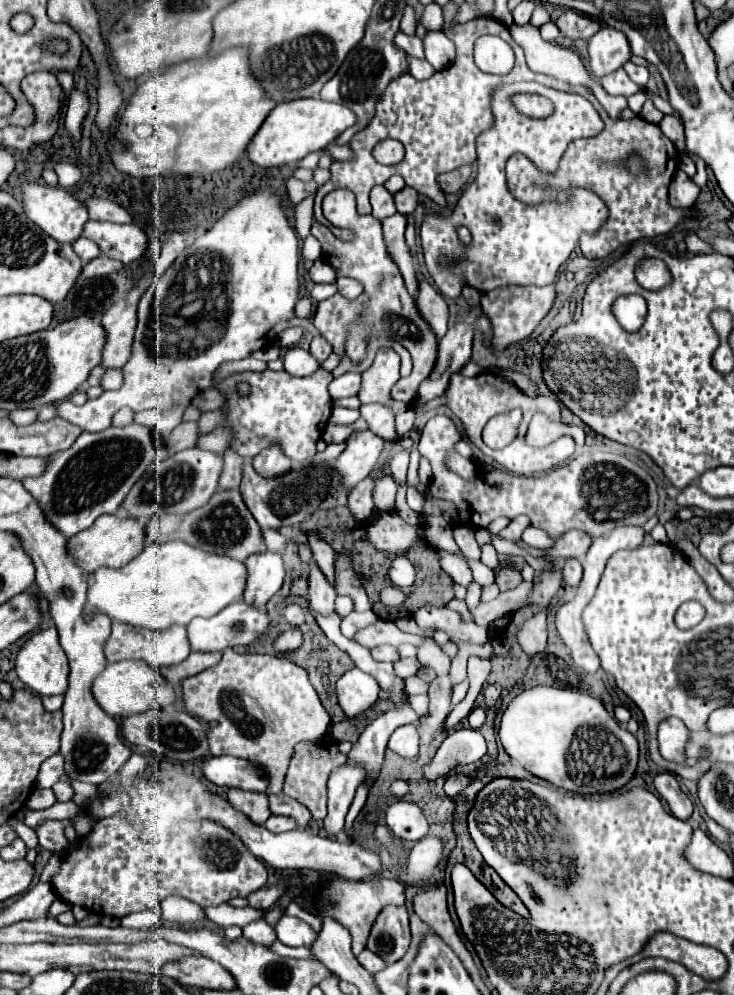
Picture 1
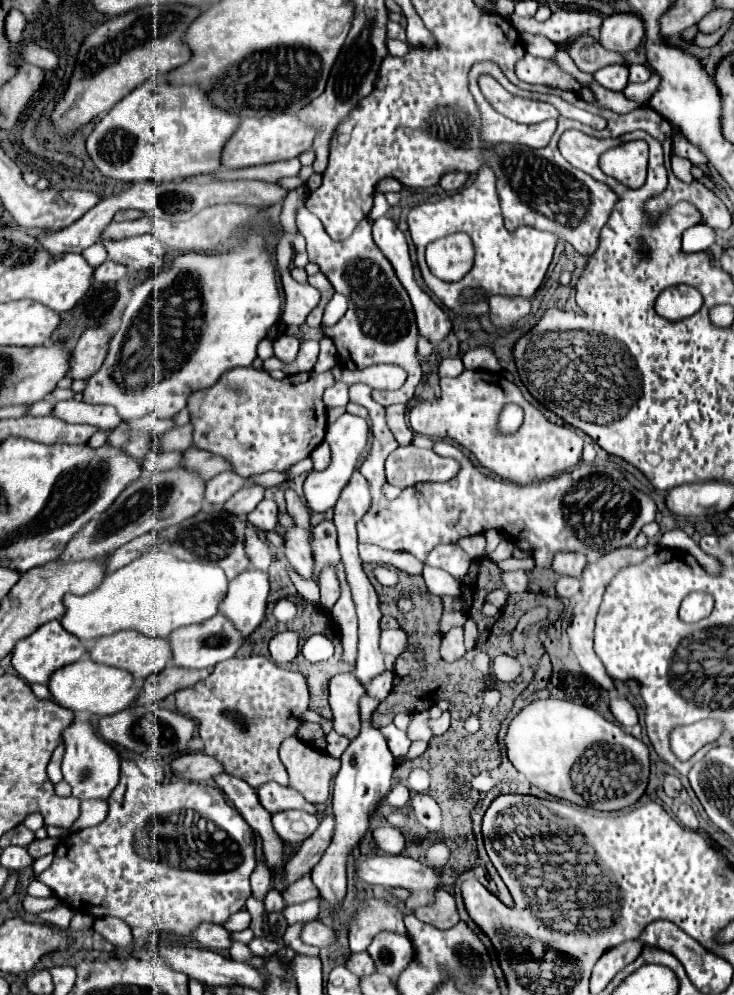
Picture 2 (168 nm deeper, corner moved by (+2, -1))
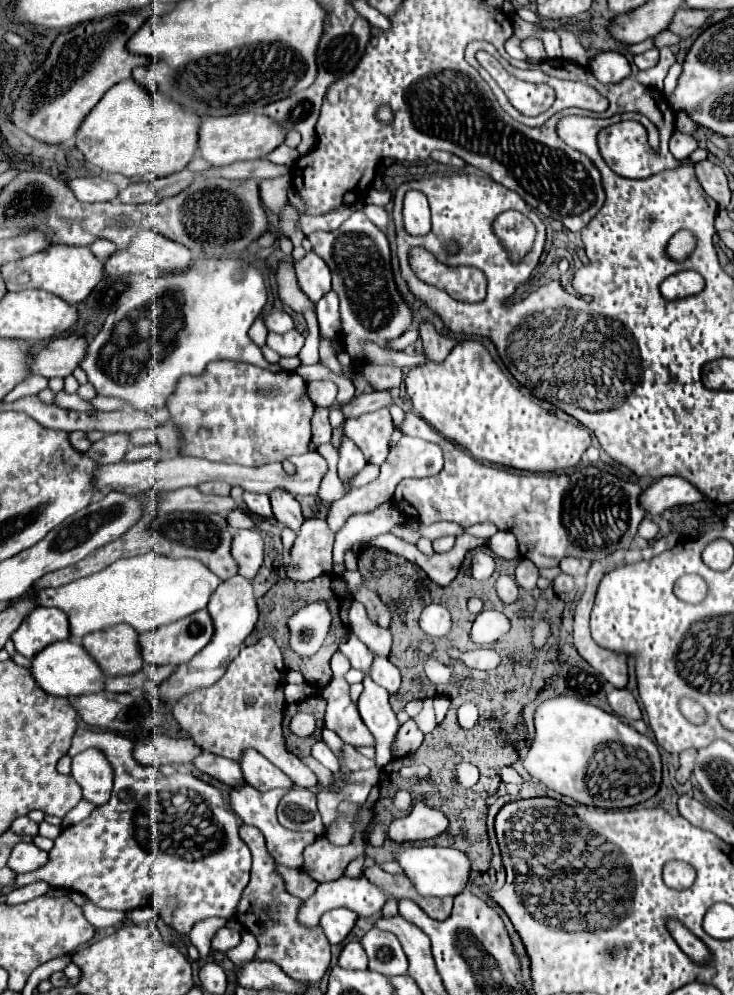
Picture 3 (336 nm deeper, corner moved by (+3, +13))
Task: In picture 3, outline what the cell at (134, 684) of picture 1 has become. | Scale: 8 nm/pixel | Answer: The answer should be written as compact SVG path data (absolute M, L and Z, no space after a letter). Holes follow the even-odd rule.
M71 640L55 642L55 644L47 646L43 652L39 652L33 658L31 674L35 676L37 684L47 694L63 696L63 698L77 698L81 694L101 692L101 690L105 690L105 678L107 678L105 672L101 670L101 666L95 664L95 658L91 658L91 654L79 642L71 642Z

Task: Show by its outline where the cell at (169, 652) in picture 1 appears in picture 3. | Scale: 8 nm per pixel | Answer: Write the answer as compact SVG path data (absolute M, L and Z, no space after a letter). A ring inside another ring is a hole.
M117 624L95 634L87 634L83 636L83 646L107 676L133 674L143 662L139 632L127 624Z

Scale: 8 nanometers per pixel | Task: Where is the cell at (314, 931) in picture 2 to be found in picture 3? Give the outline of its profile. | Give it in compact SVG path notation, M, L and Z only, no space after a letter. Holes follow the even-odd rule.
M335 908L335 910L327 910L321 916L319 926L331 944L339 944L351 932L351 928L355 926L355 920L357 920L355 912L347 908Z

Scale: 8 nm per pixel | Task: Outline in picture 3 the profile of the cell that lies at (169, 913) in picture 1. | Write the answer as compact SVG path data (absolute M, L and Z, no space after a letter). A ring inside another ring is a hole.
M223 926L223 928L219 928L217 934L213 936L211 948L213 948L213 950L219 950L219 952L227 952L229 948L237 946L239 940L241 940L241 936L239 936L237 930L229 930L229 928Z

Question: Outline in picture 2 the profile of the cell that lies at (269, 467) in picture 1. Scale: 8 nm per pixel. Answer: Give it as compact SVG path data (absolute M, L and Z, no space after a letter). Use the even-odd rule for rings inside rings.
M252 486L236 492L222 508L224 512L232 512L232 516L246 516L256 508L256 504L264 498L264 486Z

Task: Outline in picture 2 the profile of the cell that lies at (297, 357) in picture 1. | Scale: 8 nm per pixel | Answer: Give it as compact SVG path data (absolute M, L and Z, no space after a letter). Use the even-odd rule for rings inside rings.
M280 334L274 338L274 354L284 360L284 362L292 362L298 354L298 338L290 336L290 334Z

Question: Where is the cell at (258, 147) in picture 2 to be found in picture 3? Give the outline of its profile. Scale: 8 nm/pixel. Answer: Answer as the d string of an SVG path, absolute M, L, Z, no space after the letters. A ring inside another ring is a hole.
M231 114L231 116L209 116L199 128L199 154L213 166L227 166L239 160L255 160L267 156L271 150L285 142L283 126L267 114Z

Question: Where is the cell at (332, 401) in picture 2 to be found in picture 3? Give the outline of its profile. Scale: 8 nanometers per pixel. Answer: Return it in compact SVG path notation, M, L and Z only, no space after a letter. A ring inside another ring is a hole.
M333 380L307 382L307 392L311 392L311 400L317 406L331 406L337 396L337 384Z

